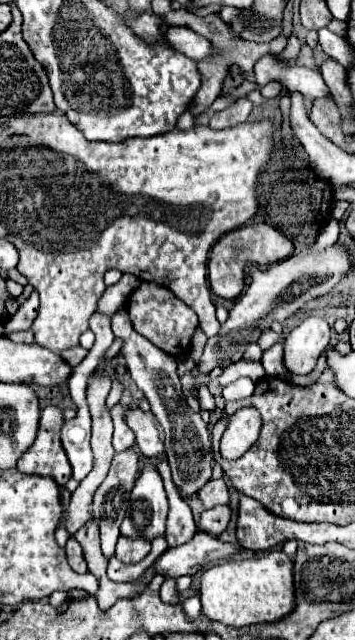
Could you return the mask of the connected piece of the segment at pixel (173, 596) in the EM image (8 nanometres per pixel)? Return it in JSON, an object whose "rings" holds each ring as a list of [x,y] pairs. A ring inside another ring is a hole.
{"rings":[[[165,580],[162,583],[162,589],[160,589],[160,597],[164,599],[164,603],[172,603],[172,605],[176,605],[176,603],[180,603],[180,593],[178,593],[178,589],[176,589],[176,581],[175,580]]]}

